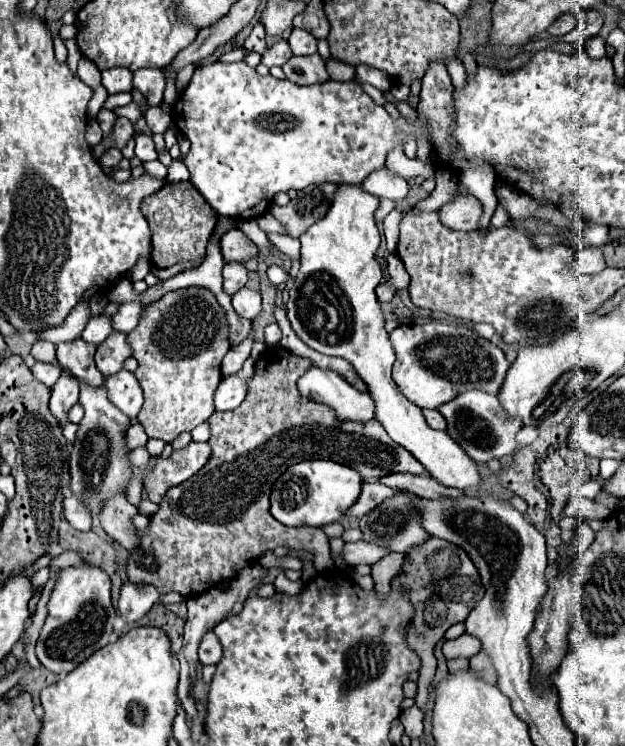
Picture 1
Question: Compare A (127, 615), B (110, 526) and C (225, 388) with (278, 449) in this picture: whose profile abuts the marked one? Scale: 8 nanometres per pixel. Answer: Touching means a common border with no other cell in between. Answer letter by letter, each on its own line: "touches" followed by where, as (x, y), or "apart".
A: touches (148, 584)
B: touches (137, 542)
C: touches (245, 394)

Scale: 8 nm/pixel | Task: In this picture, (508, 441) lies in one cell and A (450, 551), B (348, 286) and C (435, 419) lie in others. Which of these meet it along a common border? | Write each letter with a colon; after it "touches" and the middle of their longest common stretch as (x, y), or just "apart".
A: apart
B: touches (462, 447)
C: touches (443, 417)

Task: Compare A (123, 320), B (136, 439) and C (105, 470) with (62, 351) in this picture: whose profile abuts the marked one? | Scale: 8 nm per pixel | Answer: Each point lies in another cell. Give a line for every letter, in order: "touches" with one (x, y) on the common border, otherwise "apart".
A: apart
B: apart
C: touches (89, 382)

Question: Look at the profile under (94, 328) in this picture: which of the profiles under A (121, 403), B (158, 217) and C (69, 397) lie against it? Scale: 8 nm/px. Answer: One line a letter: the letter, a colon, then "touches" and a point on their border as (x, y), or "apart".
A: apart
B: apart
C: apart

